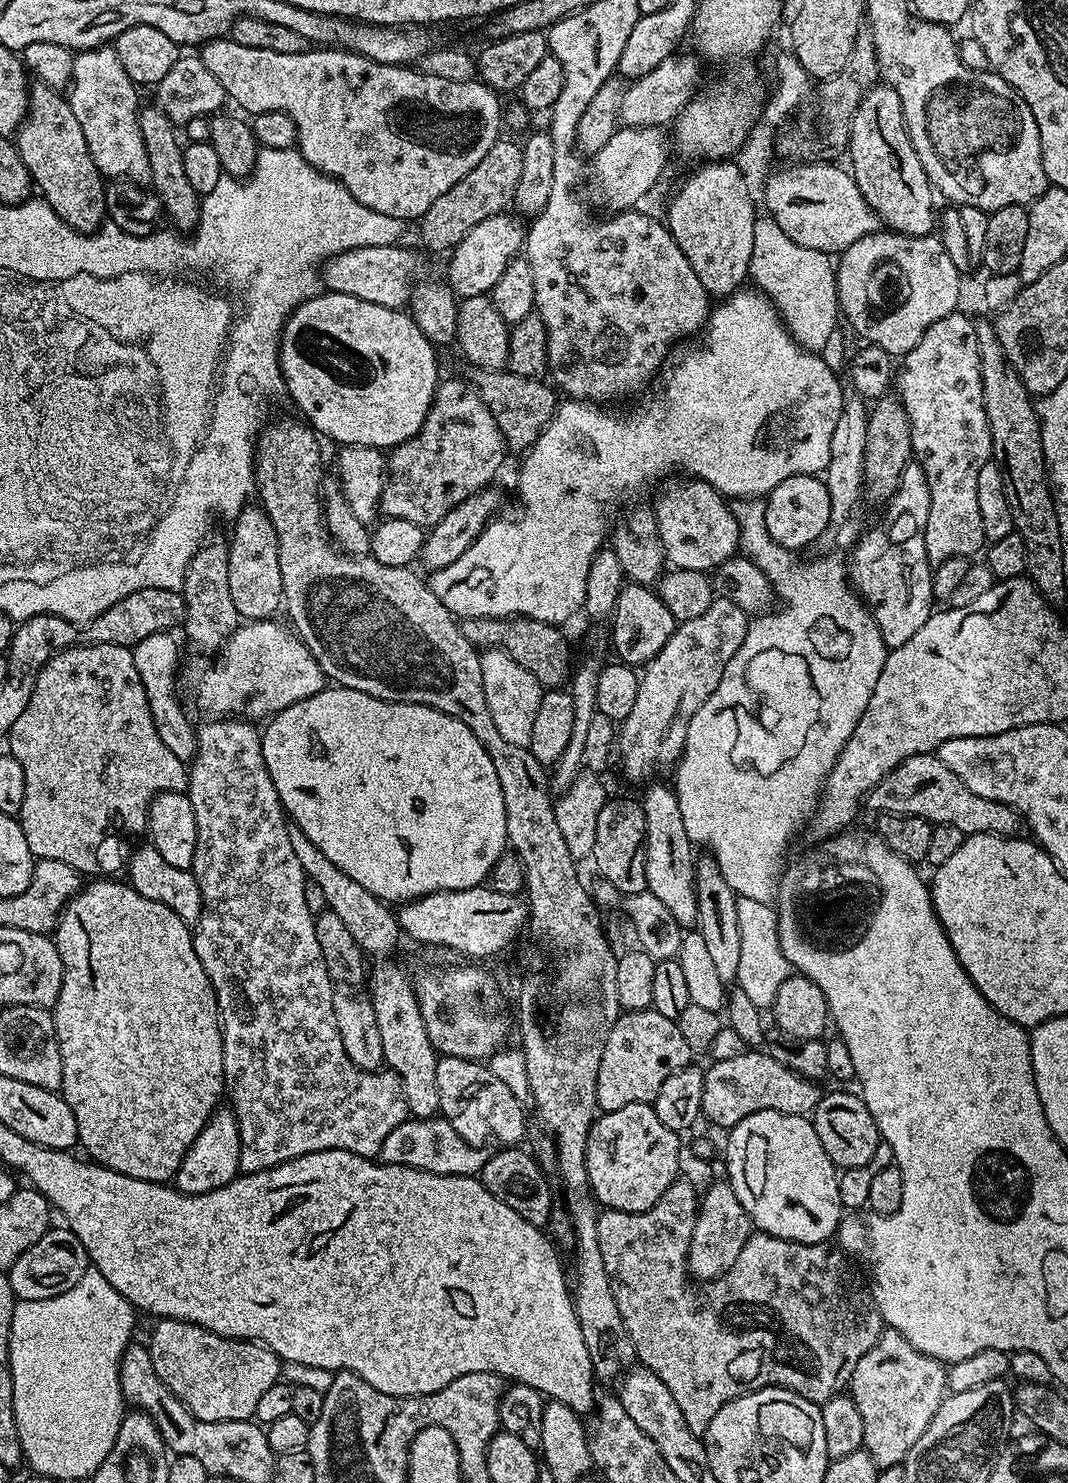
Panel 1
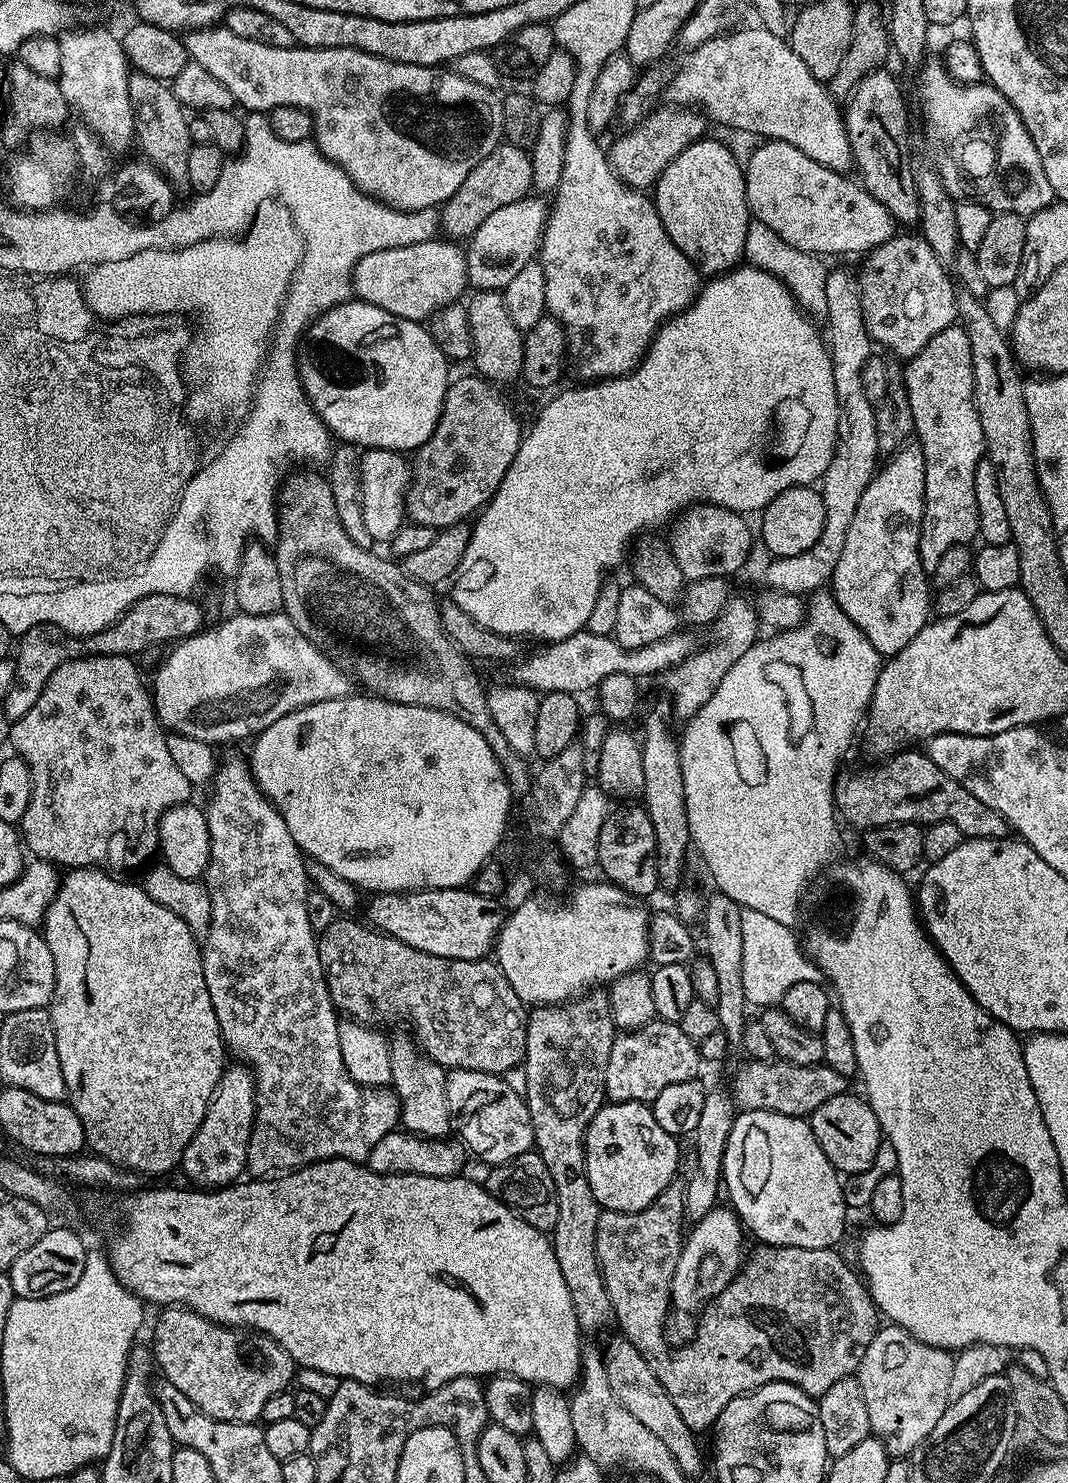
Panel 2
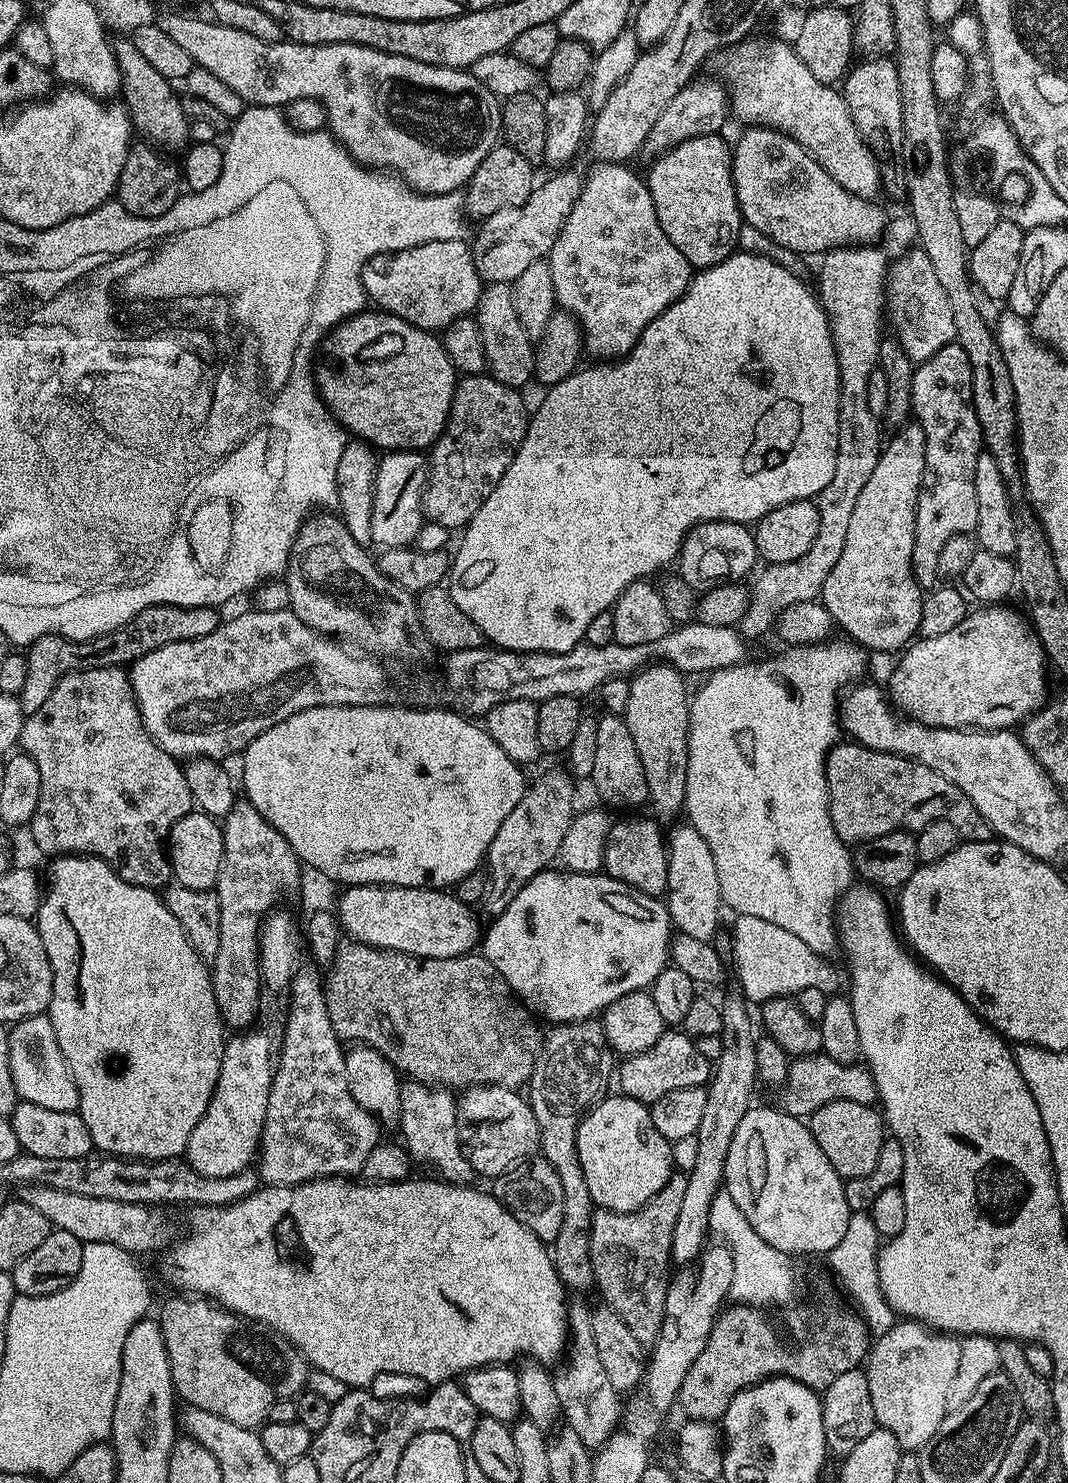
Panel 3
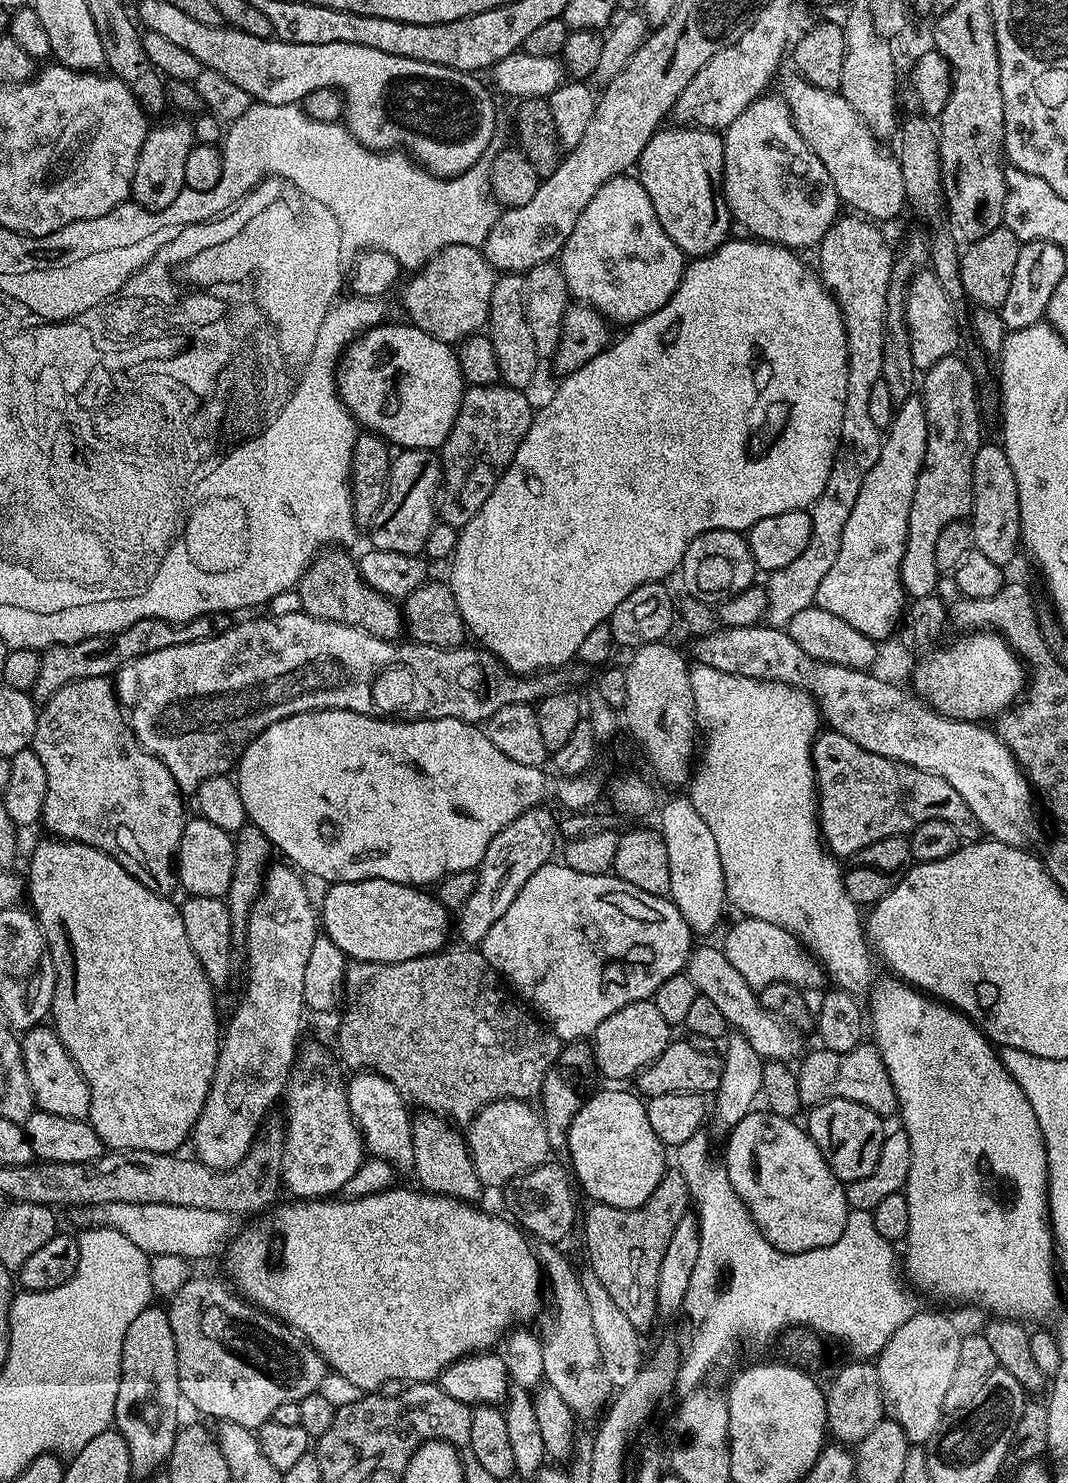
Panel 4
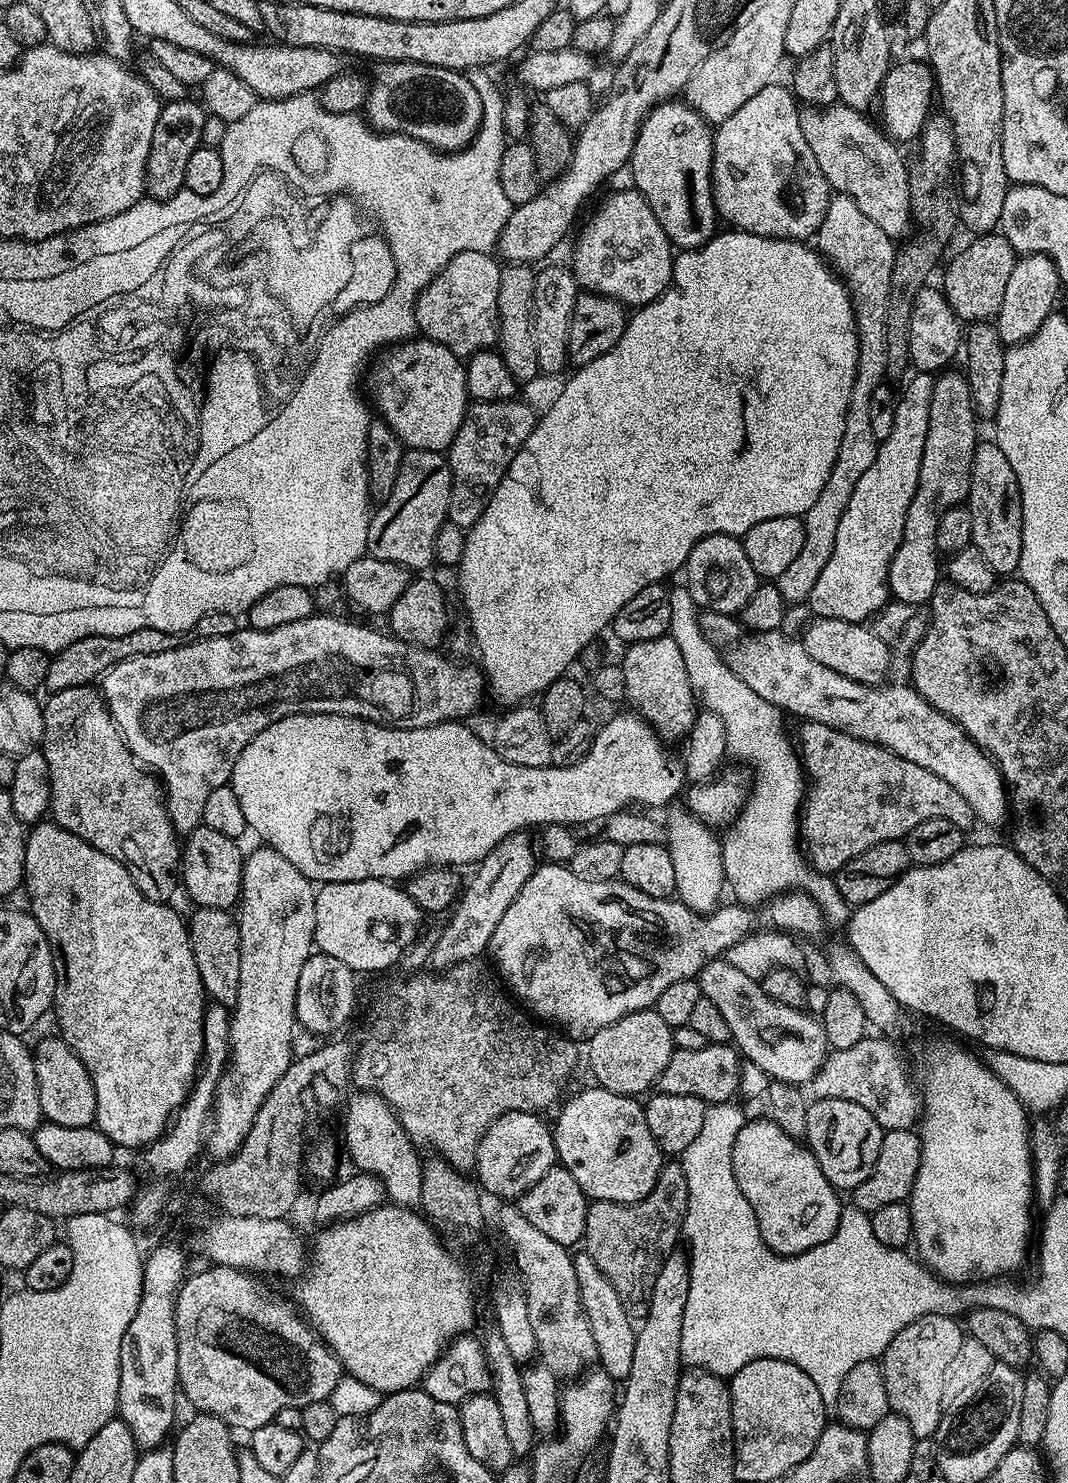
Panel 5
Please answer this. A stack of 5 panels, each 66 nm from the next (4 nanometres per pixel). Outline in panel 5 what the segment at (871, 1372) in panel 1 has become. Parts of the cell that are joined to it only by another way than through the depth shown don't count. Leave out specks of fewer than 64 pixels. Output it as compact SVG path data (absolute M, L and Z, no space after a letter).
M951 1316L918 1318L910 1322L910 1326L906 1326L906 1330L894 1338L894 1342L890 1342L882 1357L888 1407L895 1415L910 1422L910 1430L917 1440L935 1437L941 1420L945 1419L942 1381L950 1362L958 1354L958 1346L962 1346L966 1338L965 1329L956 1324L959 1323Z

